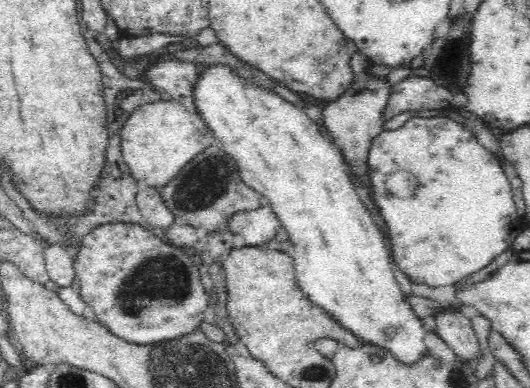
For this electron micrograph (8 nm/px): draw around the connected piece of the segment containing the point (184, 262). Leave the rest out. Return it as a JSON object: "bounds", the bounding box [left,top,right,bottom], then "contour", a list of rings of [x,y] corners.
{"bounds":[74,223,209,345],"contour":[[[131,223],[98,225],[83,237],[74,258],[76,278],[80,282],[80,294],[86,304],[91,304],[95,317],[105,324],[111,333],[131,343],[147,345],[175,339],[193,332],[204,321],[209,297],[197,266],[181,247],[168,243],[162,234]]]}

